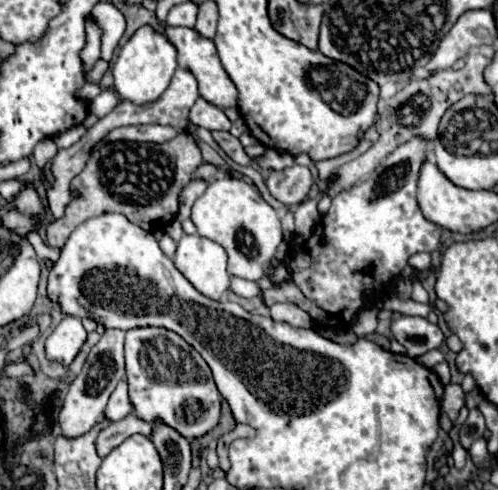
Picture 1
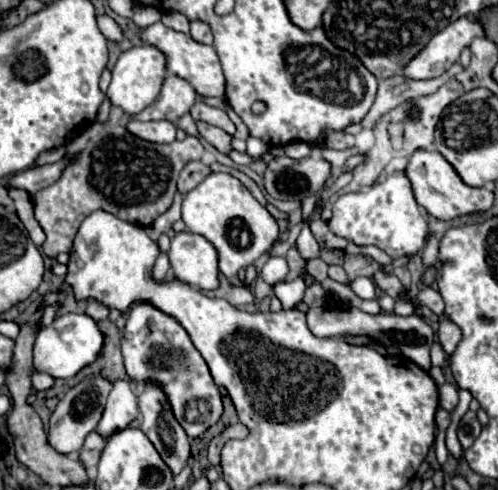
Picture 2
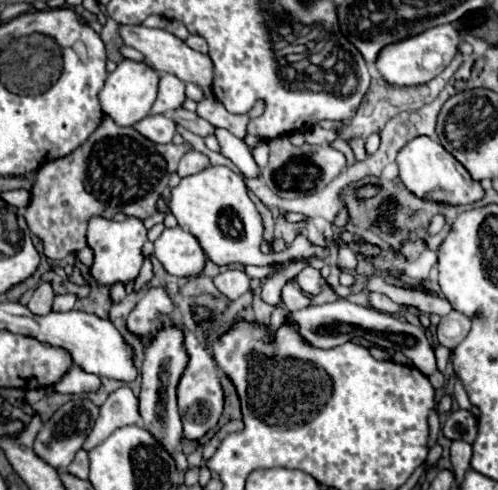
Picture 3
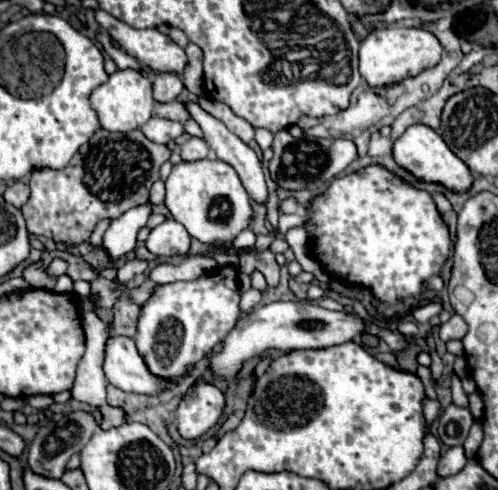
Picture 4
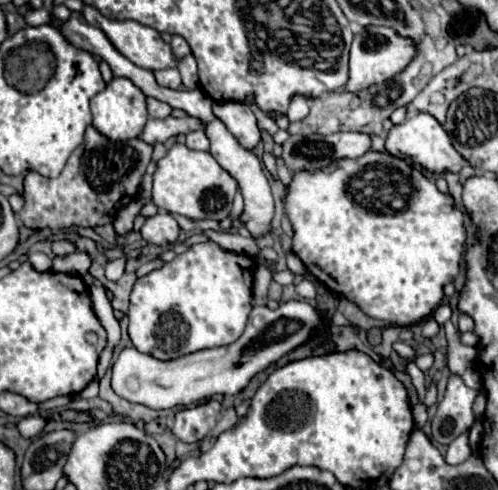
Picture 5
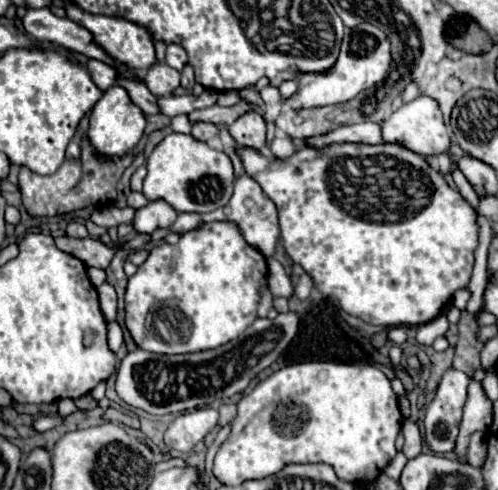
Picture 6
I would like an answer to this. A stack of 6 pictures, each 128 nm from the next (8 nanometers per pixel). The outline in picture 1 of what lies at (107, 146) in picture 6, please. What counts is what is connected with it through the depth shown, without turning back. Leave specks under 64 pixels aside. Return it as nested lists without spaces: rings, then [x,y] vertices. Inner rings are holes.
[[[146,24],[146,26],[140,26],[120,50],[118,62],[112,68],[114,88],[124,100],[130,100],[134,104],[154,102],[168,88],[176,68],[178,68],[178,60],[176,60],[174,44],[162,32]]]

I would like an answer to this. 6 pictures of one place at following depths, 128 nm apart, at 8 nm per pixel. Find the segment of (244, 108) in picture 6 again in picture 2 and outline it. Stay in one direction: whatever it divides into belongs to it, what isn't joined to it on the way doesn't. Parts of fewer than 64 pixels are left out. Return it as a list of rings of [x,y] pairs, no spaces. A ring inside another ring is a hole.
[[[130,120],[126,124],[126,128],[134,136],[140,136],[142,140],[148,140],[148,142],[168,144],[168,142],[176,140],[176,126],[172,122],[168,122],[168,120],[158,120],[158,122],[138,122],[138,120]]]

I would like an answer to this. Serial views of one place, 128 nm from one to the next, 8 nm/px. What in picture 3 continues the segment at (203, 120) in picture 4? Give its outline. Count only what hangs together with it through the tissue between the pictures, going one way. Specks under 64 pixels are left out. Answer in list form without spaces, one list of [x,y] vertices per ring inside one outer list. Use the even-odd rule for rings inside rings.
[[[216,128],[216,138],[222,146],[222,154],[226,158],[230,158],[242,170],[244,176],[258,176],[258,166],[244,140],[236,138],[234,134],[230,134],[228,130],[222,130],[222,128]]]

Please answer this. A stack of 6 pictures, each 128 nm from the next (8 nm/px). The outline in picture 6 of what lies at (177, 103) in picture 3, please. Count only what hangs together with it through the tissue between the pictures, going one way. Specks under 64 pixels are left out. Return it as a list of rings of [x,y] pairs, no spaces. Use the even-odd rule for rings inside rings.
[[[156,62],[144,76],[148,90],[156,96],[168,96],[180,86],[180,72],[164,62]]]

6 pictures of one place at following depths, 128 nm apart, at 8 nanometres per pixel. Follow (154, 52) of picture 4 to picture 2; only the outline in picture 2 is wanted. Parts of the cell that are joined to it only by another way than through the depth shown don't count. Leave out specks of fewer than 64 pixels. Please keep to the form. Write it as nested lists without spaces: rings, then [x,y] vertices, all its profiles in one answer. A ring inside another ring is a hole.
[[[156,22],[148,28],[144,28],[140,36],[146,44],[160,48],[168,58],[168,72],[188,80],[200,96],[218,96],[218,98],[224,96],[224,74],[222,74],[222,68],[218,62],[218,54],[214,52],[212,46],[192,40],[190,34],[172,32],[172,28],[166,28],[162,22]]]

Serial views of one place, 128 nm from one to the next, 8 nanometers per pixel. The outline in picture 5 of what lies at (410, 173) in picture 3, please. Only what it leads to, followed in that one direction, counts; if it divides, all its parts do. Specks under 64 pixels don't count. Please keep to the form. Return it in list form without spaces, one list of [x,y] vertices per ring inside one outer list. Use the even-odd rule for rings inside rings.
[[[414,112],[410,114],[400,126],[392,126],[388,138],[386,138],[386,150],[392,156],[400,156],[400,158],[408,158],[410,162],[422,166],[428,172],[460,172],[464,166],[464,158],[454,150],[448,134],[444,132],[444,128],[438,124],[436,118],[432,118],[430,114],[422,114],[422,112]]]

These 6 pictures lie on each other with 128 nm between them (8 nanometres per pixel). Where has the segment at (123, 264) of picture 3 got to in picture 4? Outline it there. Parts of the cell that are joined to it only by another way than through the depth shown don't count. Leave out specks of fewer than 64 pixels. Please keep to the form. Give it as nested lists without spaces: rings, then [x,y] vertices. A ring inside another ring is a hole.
[[[152,204],[136,206],[128,212],[124,212],[120,218],[112,220],[112,224],[108,226],[108,230],[102,236],[102,248],[112,264],[120,262],[130,252],[134,252],[138,232],[140,232],[140,228],[146,226],[150,210],[152,210]]]

